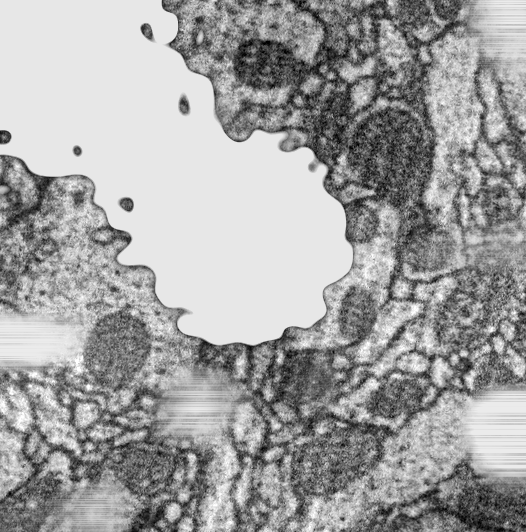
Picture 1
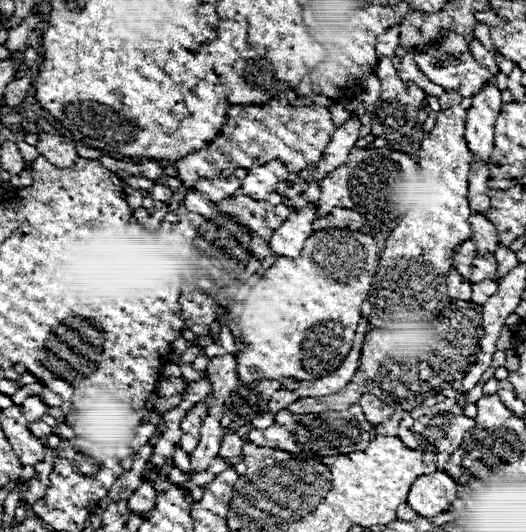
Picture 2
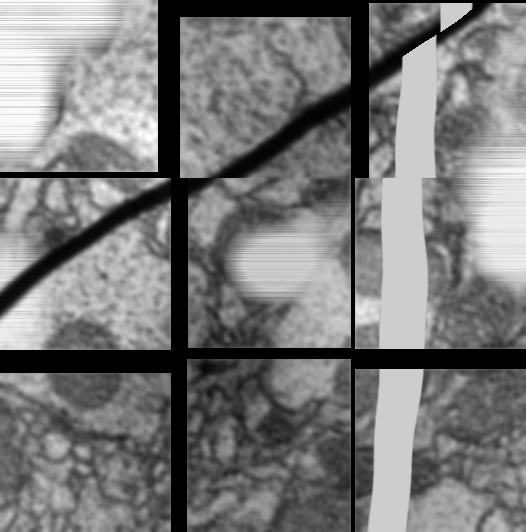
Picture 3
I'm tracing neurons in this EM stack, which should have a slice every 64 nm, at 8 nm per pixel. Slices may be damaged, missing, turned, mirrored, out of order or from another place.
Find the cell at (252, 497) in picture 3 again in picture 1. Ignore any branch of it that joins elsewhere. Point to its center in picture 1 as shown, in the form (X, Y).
(270, 491)

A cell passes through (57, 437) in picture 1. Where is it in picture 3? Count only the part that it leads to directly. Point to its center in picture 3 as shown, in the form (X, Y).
(59, 499)

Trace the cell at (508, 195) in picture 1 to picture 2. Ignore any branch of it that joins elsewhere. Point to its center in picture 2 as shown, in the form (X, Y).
(484, 268)

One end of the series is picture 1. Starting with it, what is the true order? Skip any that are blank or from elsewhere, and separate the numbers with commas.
1, 2, 3

